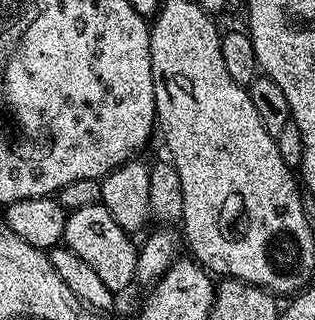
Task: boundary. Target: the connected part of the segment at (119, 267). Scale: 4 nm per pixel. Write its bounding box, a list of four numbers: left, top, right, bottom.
[64,204,138,292]

